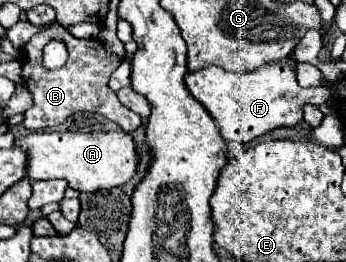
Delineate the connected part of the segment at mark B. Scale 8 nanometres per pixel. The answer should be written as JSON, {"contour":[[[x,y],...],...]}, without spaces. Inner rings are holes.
{"contour":[[[55,26],[55,30],[45,30],[43,34],[37,34],[29,42],[25,42],[21,52],[25,56],[21,76],[35,98],[35,104],[25,112],[23,126],[27,130],[43,130],[43,128],[57,126],[57,124],[65,122],[71,114],[81,112],[81,110],[97,112],[97,114],[117,122],[125,132],[135,132],[141,126],[141,116],[131,112],[127,106],[123,106],[119,102],[117,94],[109,88],[109,76],[121,64],[121,58],[117,54],[109,52],[99,40],[73,38],[71,34],[67,34],[67,30],[63,30],[61,26]],[[51,40],[63,40],[67,46],[67,52],[69,52],[69,60],[65,62],[63,68],[57,68],[57,70],[47,70],[43,66],[43,48]]]}

